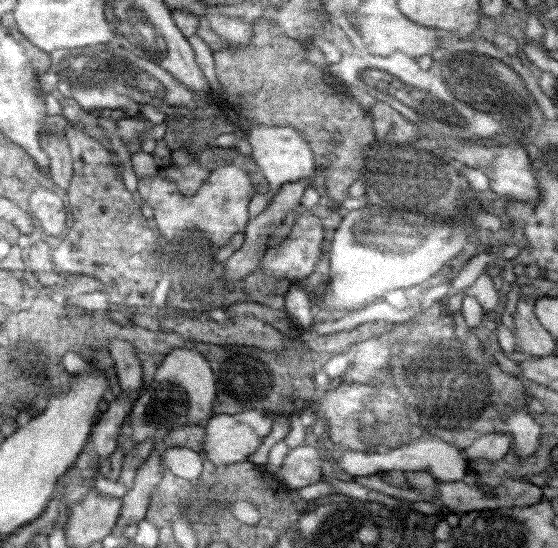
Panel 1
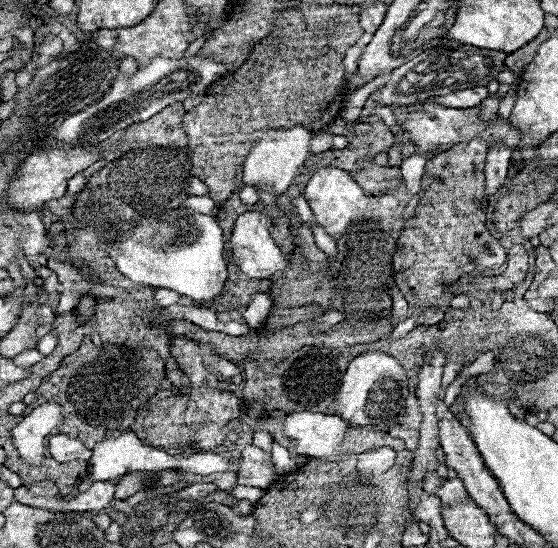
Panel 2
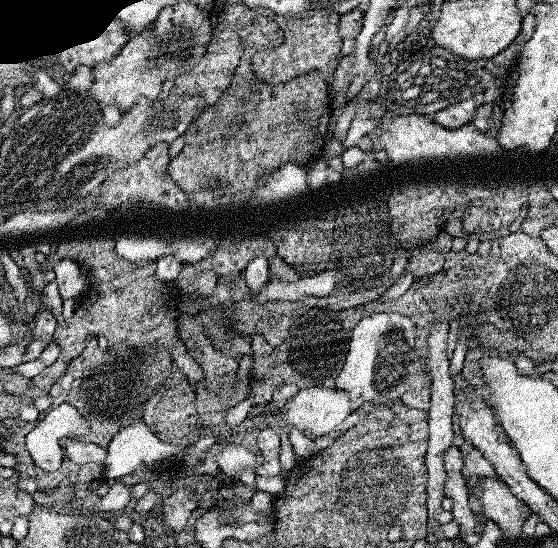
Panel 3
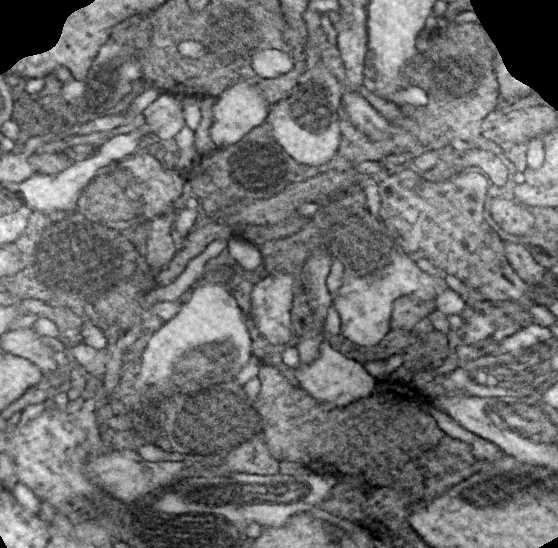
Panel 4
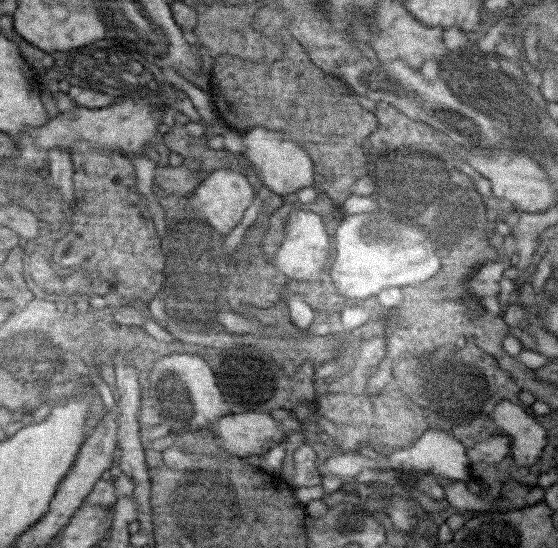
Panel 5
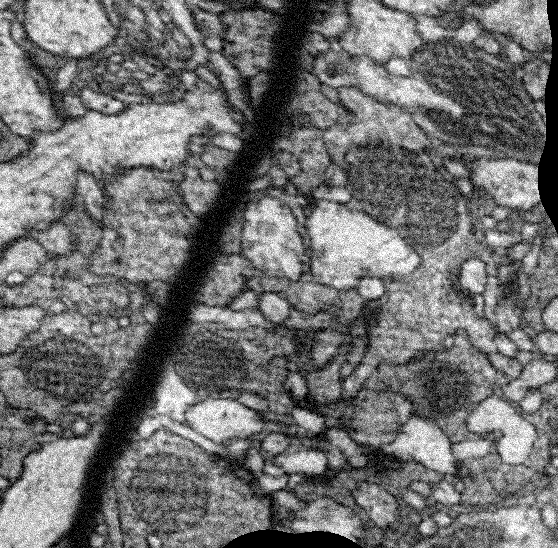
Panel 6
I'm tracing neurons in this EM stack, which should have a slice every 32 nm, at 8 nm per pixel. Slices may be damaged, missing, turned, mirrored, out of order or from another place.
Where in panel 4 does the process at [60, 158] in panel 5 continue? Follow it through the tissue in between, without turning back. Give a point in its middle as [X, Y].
[524, 264]

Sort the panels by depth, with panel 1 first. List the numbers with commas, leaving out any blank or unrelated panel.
1, 4, 2, 5, 3, 6

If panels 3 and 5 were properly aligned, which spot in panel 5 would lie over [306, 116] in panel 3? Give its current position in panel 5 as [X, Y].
[236, 93]

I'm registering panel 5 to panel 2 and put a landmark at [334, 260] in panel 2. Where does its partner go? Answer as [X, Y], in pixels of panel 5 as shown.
[223, 260]

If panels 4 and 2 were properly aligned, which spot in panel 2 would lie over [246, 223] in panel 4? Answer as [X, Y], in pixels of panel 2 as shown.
[274, 335]

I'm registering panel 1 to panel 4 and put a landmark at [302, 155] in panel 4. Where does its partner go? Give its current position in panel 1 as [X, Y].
[201, 367]

